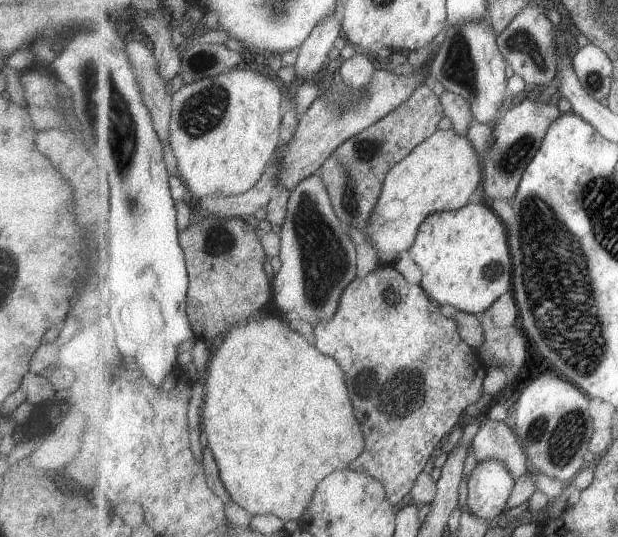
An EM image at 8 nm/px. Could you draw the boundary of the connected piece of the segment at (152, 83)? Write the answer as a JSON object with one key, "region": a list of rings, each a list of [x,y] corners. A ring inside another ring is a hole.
{"region":[[[127,39],[126,50],[133,62],[142,87],[146,106],[152,111],[154,124],[167,149],[172,149],[170,123],[172,122],[173,94],[169,83],[161,75],[158,59],[150,43]]]}

